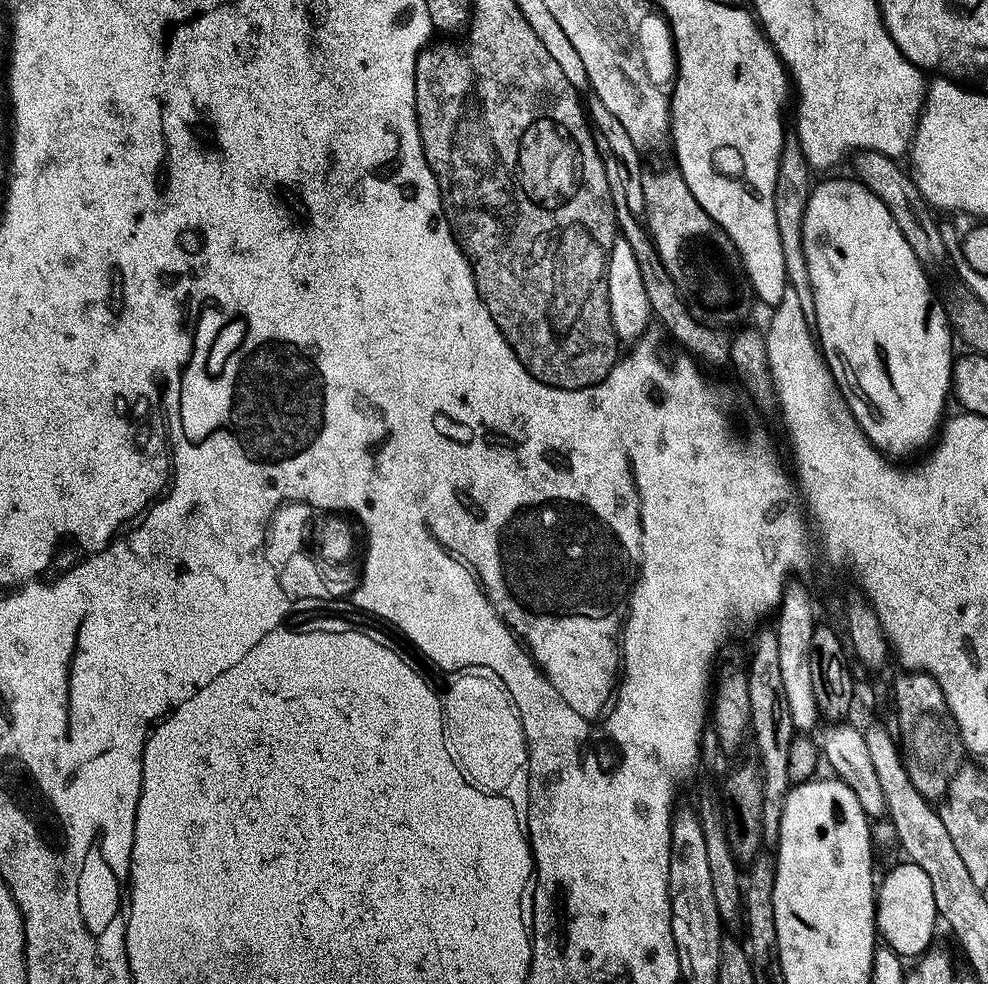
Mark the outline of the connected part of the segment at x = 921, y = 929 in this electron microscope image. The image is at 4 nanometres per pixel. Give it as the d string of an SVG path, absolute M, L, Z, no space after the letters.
M902 860L887 872L883 880L881 878L877 885L875 922L883 943L901 958L919 957L931 947L932 936L938 925L938 914L934 906L934 890L923 869Z

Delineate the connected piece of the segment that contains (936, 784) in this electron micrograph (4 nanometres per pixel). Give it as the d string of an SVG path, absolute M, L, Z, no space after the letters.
M908 670L902 675L905 676L896 680L894 710L896 706L895 731L898 733L898 747L904 757L906 774L910 774L910 782L918 794L922 794L929 802L940 802L954 774L966 760L962 733L933 676L919 670Z

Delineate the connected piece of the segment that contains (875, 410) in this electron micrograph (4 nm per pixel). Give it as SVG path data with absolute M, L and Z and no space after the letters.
M855 178L824 180L821 184L819 181L813 187L812 191L808 193L808 201L804 207L800 241L804 247L804 261L808 267L808 277L814 298L814 336L818 341L822 359L832 374L832 379L843 403L852 413L852 417L856 419L856 425L862 429L865 438L889 458L908 456L911 452L918 451L919 448L927 449L933 443L946 416L944 403L950 400L954 359L954 351L952 352L954 333L948 323L947 311L932 312L932 288L928 285L929 273L918 262L914 250L910 250L910 242L906 242L906 238L902 238L902 230L898 230L894 218L890 218L890 210L886 210L886 206L882 206L882 202L878 202L875 194Z

